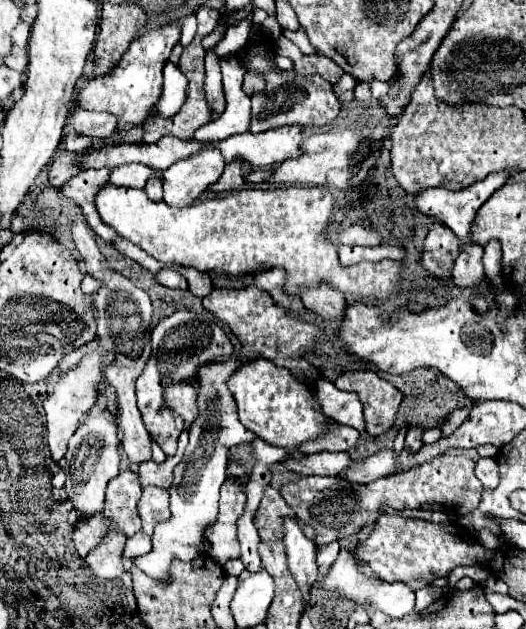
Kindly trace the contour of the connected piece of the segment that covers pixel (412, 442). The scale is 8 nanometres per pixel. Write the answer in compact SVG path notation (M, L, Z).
M413 427L413 429L409 429L407 431L407 437L405 437L405 447L407 447L407 451L417 451L419 447L421 447L421 433L423 433L425 429L417 429L417 427Z

